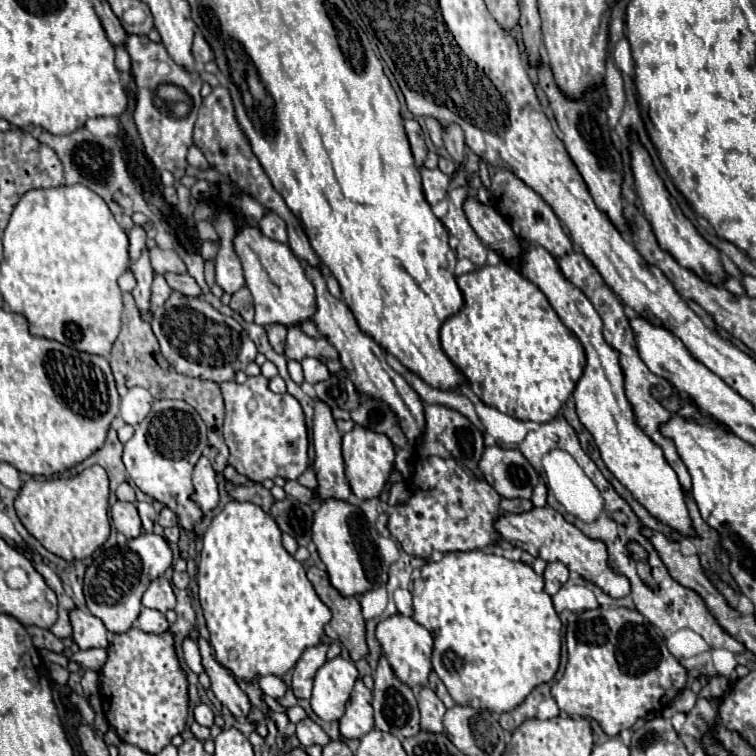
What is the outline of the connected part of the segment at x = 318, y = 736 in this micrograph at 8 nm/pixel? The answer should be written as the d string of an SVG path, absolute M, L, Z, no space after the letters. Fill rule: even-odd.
M304 718L296 724L296 736L300 740L302 746L310 746L310 744L320 744L326 746L330 742L330 738L326 736L326 732L312 720L312 718Z

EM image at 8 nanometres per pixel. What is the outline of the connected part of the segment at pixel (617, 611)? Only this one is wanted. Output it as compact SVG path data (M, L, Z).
M596 608L570 614L566 626L568 664L562 680L552 686L558 708L600 722L608 736L632 728L646 712L666 708L686 686L686 668L668 652L656 628L628 608Z

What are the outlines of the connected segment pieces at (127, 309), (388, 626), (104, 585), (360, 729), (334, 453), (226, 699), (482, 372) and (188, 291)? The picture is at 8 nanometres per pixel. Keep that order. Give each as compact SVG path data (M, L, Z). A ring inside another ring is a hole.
M124 294L124 314L122 314L124 326L128 330L128 334L120 334L118 340L114 342L114 348L110 352L110 368L112 374L116 378L118 386L124 388L132 388L132 386L142 386L146 390L150 390L150 394L156 400L162 398L178 398L188 402L204 420L204 424L208 426L208 446L204 448L204 456L210 460L212 468L216 474L224 474L224 468L228 466L228 446L224 442L222 436L222 420L224 420L224 402L222 402L222 394L220 394L220 386L216 382L210 380L200 380L200 378L190 378L184 374L178 374L162 356L158 340L148 324L148 320L144 320L142 310L136 306L134 296L132 294Z
M396 614L396 616L386 618L378 624L376 638L378 638L378 642L382 646L382 652L388 658L388 662L390 662L398 680L402 680L412 690L428 686L428 676L432 672L430 658L432 658L434 640L432 640L432 634L424 626L416 624L412 618Z
M156 534L138 536L128 540L124 546L112 546L100 550L92 560L92 564L86 568L86 576L84 576L84 596L88 610L94 616L98 616L104 622L104 626L114 634L122 634L130 630L130 626L140 614L142 608L140 600L148 584L164 576L170 564L172 564L172 550L168 542ZM100 600L106 602L106 606L98 608Z
M356 680L356 686L346 704L346 712L340 718L340 736L344 740L358 740L374 728L372 718L372 692L364 686L362 680Z
M316 402L314 410L314 446L316 446L316 460L314 472L318 478L316 496L320 500L348 500L352 494L346 474L344 474L344 460L340 452L342 434L338 432L332 412L324 402Z
M198 638L196 640L200 654L202 654L202 666L206 670L206 674L210 676L210 690L214 692L214 696L238 718L238 716L246 716L250 710L250 702L246 698L246 694L240 690L238 682L234 680L234 676L216 662L214 658L214 650L210 646L210 642L206 638Z
M486 264L458 278L464 306L440 330L442 350L464 374L474 394L516 420L548 422L580 380L586 356L576 334L568 330L548 298L510 264Z
M164 274L168 286L176 292L182 292L184 296L192 296L192 298L200 298L202 296L202 288L198 286L198 282L190 276L190 274Z

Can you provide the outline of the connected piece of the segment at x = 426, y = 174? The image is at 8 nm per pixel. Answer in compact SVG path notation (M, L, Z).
M420 168L420 174L422 174L424 196L426 196L426 200L428 200L430 206L434 206L434 204L440 202L442 198L446 198L448 184L450 184L450 178L448 178L446 174L442 174L438 168L436 168L436 170Z

